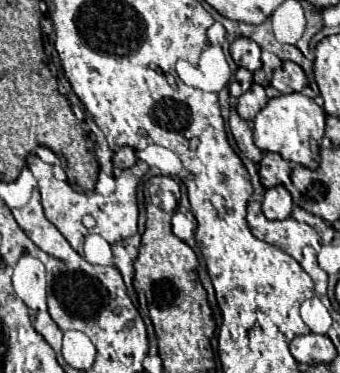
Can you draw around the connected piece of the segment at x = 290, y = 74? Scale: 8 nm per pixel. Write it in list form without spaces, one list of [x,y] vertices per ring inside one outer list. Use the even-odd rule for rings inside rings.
[[[286,61],[280,69],[276,69],[272,75],[272,81],[270,81],[270,85],[274,89],[278,89],[280,93],[296,93],[306,83],[308,83],[308,79],[306,79],[302,67],[292,61]]]

